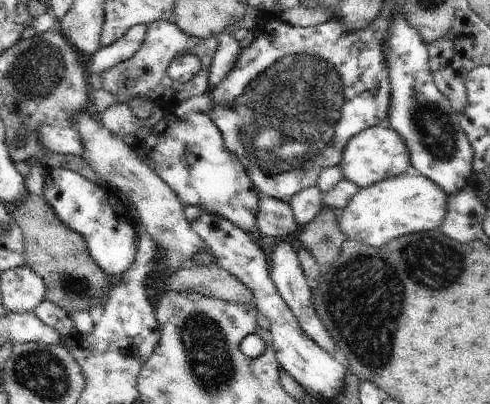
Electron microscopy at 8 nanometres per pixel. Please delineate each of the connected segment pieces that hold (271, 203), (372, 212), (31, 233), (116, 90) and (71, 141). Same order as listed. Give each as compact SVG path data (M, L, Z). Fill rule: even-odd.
M261 196L257 225L260 236L274 236L279 241L294 240L301 234L292 207L274 197Z
M409 171L360 189L343 209L339 227L348 239L381 247L410 233L438 230L447 213L449 196L427 176Z
M30 192L22 195L16 203L10 203L7 213L22 229L25 240L25 266L39 274L45 282L45 299L71 312L93 309L100 312L112 284L110 278L88 252L81 234L66 228L53 213L43 195Z
M172 20L152 21L147 28L147 35L142 41L142 46L125 61L116 63L103 74L103 86L106 94L116 94L118 102L126 103L130 99L144 97L166 105L172 102L175 105L182 104L186 99L208 91L211 84L209 82L208 67L214 58L218 45L225 39L219 36L209 36L208 38L198 38L186 34L178 28ZM182 54L194 54L202 62L201 69L194 75L192 80L185 83L174 81L166 68L168 64Z
M50 125L38 126L34 129L38 134L38 142L43 151L48 150L60 154L81 156L83 144L78 131L72 127L53 127Z

